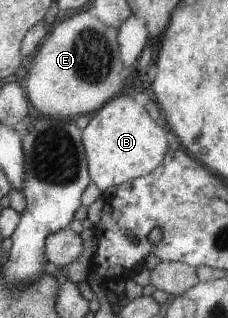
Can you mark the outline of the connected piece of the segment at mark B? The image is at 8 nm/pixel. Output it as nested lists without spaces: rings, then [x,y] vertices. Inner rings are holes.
[[[113,96],[89,118],[80,136],[86,153],[89,179],[99,191],[148,174],[161,163],[168,148],[165,138],[167,129],[157,125],[132,97]]]

